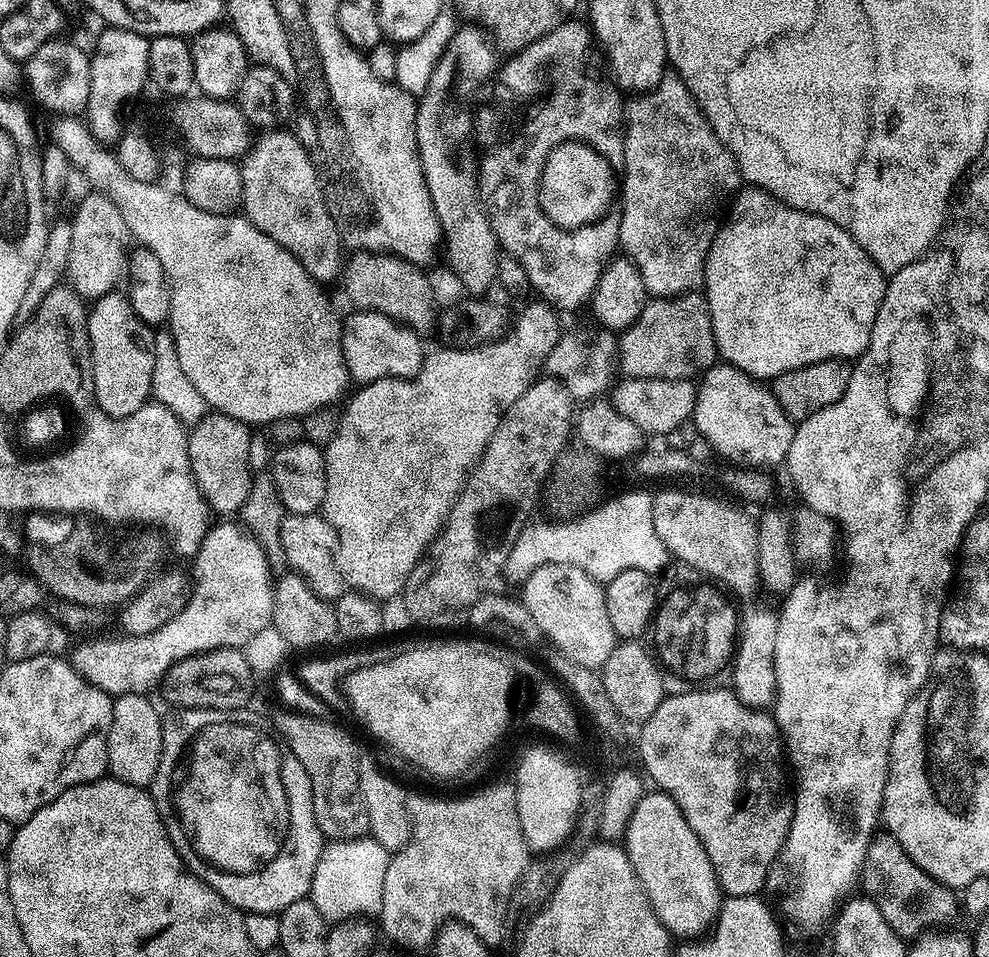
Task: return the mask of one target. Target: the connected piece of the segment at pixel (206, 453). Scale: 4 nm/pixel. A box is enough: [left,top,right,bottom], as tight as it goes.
[188,411,254,513]

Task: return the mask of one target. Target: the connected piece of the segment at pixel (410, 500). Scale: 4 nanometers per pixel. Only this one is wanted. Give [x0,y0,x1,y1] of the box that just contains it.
[322,302,562,602]

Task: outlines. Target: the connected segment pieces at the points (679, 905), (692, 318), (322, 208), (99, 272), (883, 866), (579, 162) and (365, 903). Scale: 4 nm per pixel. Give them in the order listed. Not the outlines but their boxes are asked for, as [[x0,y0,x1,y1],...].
[[626,790,722,937],[618,294,718,380],[239,130,342,282],[65,190,132,302],[858,834,958,938],[538,140,618,228],[310,838,389,922]]

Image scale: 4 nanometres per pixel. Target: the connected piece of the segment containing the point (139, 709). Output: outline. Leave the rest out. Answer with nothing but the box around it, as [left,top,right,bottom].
[108,692,164,789]

